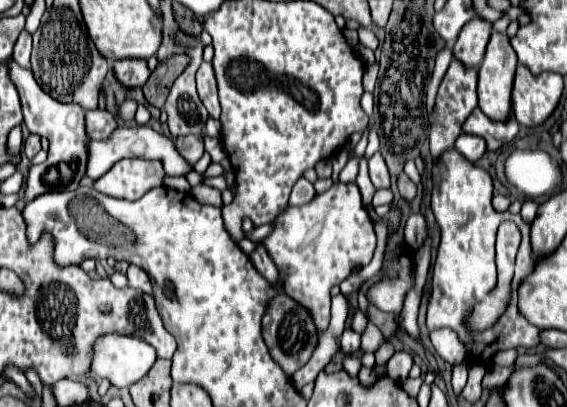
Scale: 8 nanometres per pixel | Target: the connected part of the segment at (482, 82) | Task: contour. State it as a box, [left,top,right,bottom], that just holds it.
[478,30,518,120]

